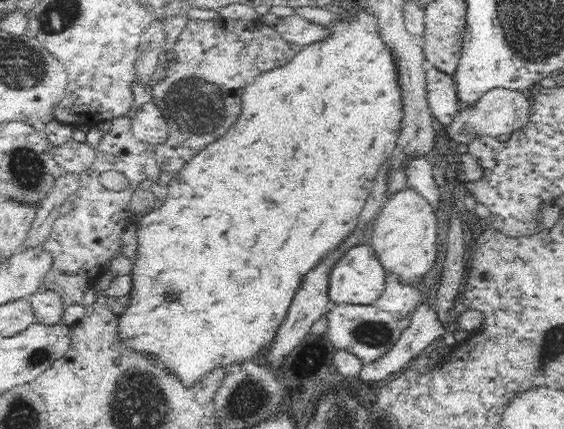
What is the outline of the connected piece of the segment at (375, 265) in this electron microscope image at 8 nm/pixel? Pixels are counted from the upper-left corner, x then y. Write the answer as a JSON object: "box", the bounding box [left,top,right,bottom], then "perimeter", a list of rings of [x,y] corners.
{"box":[330,247,387,304],"perimeter":[[[356,247],[336,265],[330,277],[330,299],[347,304],[373,304],[384,291],[387,277],[370,247]]]}

